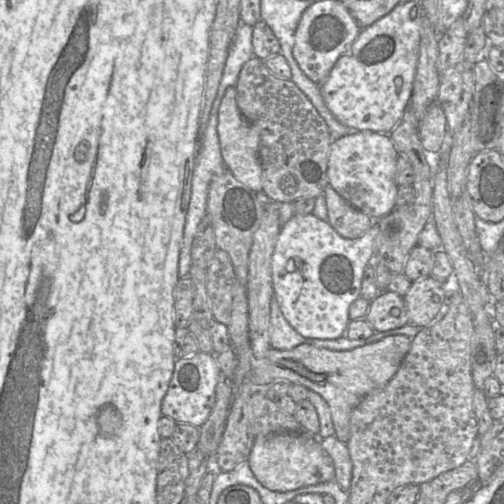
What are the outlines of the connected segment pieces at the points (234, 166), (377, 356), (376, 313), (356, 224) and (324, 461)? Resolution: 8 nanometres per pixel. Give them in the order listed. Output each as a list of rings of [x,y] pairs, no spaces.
[[[236,88],[226,89],[219,108],[217,125],[222,159],[234,177],[254,192],[262,192],[262,168],[259,160],[260,135],[242,116],[236,103]]]
[[[391,335],[343,351],[307,344],[300,344],[291,350],[271,347],[263,358],[254,359],[252,355],[251,382],[257,389],[264,389],[276,380],[287,379],[318,393],[330,408],[335,436],[341,442],[347,443],[350,438],[351,412],[366,395],[384,387],[393,378],[410,349],[411,341],[405,335]]]
[[[386,290],[370,302],[366,318],[375,332],[400,328],[410,323],[403,297]]]
[[[331,186],[324,189],[328,222],[344,238],[354,239],[362,236],[374,223],[373,218],[353,207]]]
[[[306,432],[255,437],[247,462],[260,484],[273,492],[289,492],[335,480],[333,461],[321,447],[320,438]]]

